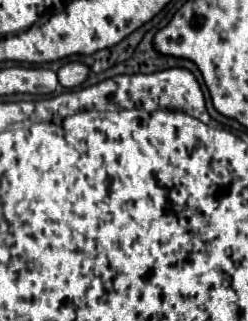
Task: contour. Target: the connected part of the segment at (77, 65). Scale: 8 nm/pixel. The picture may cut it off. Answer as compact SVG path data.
M67 62L57 72L59 84L65 86L65 88L75 88L75 86L83 84L87 74L89 74L89 68L85 64L81 64L81 62Z

